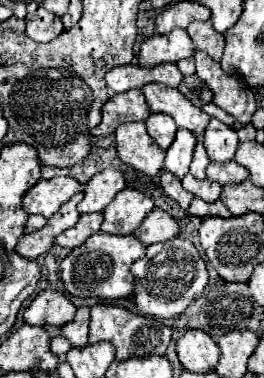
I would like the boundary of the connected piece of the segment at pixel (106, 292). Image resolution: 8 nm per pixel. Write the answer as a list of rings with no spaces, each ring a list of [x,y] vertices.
[[[98,231],[64,257],[60,263],[60,277],[66,291],[76,297],[96,297],[100,301],[128,299],[134,291],[134,277],[130,267],[144,253],[146,247],[140,245],[134,235],[108,235]]]

